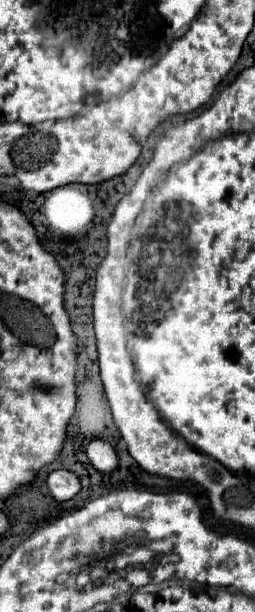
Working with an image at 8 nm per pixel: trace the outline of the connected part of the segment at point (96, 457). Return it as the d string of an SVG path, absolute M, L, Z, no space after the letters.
M90 441L88 443L88 459L100 473L110 473L118 467L118 457L114 449L106 441Z

